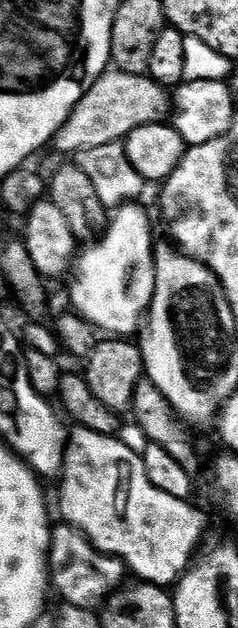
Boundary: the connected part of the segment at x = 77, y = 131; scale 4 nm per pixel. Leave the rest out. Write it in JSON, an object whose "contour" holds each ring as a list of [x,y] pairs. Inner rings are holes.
{"contour":[[[109,68],[100,75],[90,89],[84,91],[82,100],[70,112],[66,124],[58,128],[54,139],[54,147],[60,154],[72,154],[78,156],[90,148],[102,148],[102,144],[110,144],[127,138],[134,128],[140,128],[151,122],[164,122],[170,112],[170,94],[159,82],[155,82],[150,76],[142,74],[127,74],[115,68]]]}

